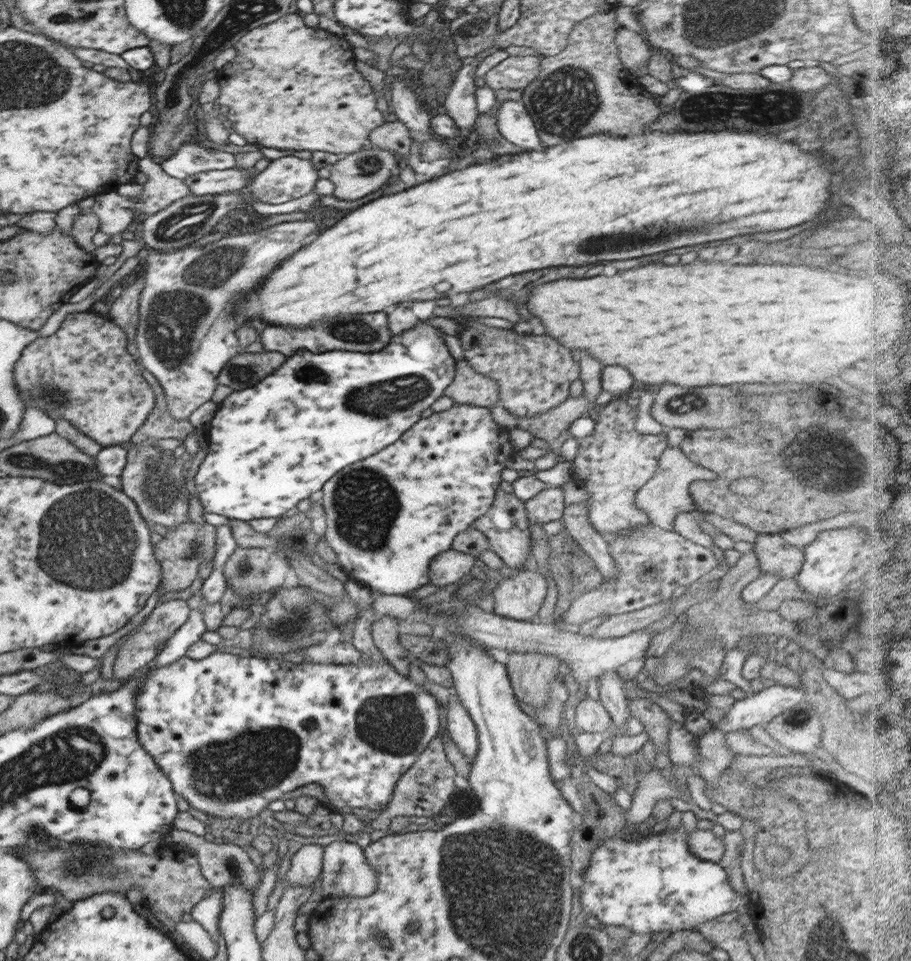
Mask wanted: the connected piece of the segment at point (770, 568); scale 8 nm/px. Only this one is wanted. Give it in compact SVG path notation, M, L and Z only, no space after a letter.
M762 533L755 540L755 553L761 574L772 574L789 580L804 565L803 548L797 548L778 534Z

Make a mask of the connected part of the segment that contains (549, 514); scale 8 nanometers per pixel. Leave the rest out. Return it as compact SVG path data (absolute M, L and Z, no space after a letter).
M548 486L541 490L534 499L524 503L526 518L530 524L547 523L552 520L560 520L565 512L564 492L560 487Z

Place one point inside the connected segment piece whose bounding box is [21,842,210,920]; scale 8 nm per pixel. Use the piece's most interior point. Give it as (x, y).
(172, 880)

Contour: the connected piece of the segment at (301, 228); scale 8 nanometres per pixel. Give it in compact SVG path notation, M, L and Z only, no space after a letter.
M284 222L254 234L228 236L204 248L188 247L170 252L148 248L150 255L145 258L145 283L139 300L139 323L135 342L143 368L159 380L169 413L176 420L187 420L199 406L210 401L218 385L217 376L220 371L240 352L239 340L236 338L238 324L232 318L236 306L232 304L236 304L240 296L256 288L258 282L262 282L264 276L268 276L286 256L312 242L316 238L316 228L316 222Z

